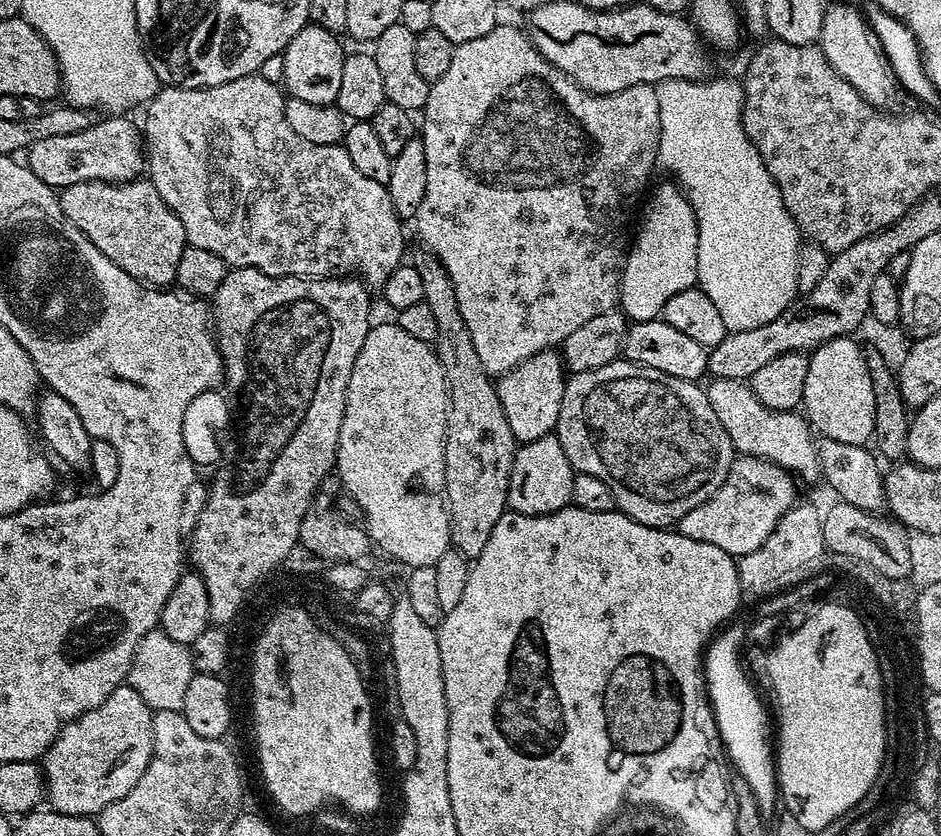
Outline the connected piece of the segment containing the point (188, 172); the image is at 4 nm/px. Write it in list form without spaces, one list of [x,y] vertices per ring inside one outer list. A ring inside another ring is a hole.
[[[260,75],[234,78],[234,82],[222,82],[222,86],[209,88],[174,88],[161,87],[154,99],[146,105],[148,113],[142,121],[143,146],[146,149],[146,176],[152,185],[162,194],[162,202],[174,210],[178,222],[182,222],[182,230],[186,230],[189,245],[198,250],[210,250],[210,254],[218,254],[232,268],[257,268],[262,274],[271,276],[306,276],[309,278],[344,278],[355,274],[363,280],[369,289],[383,289],[386,278],[394,274],[394,270],[405,259],[404,228],[400,215],[390,202],[390,194],[385,185],[365,178],[350,162],[350,154],[340,144],[314,145],[306,142],[290,128],[284,113],[286,101],[281,85],[266,82]]]

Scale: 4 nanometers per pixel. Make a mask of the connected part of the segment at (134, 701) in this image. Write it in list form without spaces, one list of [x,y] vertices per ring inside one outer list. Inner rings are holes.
[[[125,682],[112,691],[102,706],[94,706],[94,710],[86,710],[86,714],[65,724],[42,757],[46,800],[52,803],[49,804],[51,811],[92,818],[106,806],[126,798],[138,786],[138,778],[142,778],[152,757],[152,713],[150,705],[142,702],[142,694]]]

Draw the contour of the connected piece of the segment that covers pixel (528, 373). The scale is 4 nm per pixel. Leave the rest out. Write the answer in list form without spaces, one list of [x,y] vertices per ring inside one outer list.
[[[556,350],[539,352],[514,370],[505,372],[495,381],[496,393],[506,410],[510,430],[520,444],[534,442],[534,438],[551,436],[555,433],[558,422],[558,410],[562,410],[566,369],[561,353]]]

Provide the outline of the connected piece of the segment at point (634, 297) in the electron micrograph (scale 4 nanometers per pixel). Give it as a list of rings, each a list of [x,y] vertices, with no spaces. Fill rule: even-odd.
[[[675,182],[660,184],[651,189],[643,205],[644,217],[640,229],[630,240],[624,273],[620,279],[620,302],[629,321],[655,320],[663,313],[666,302],[682,290],[698,284],[698,222],[686,193]]]

